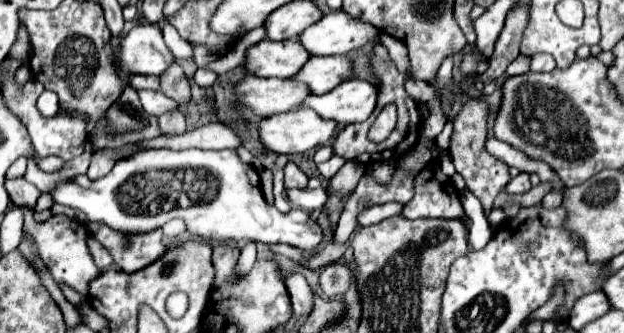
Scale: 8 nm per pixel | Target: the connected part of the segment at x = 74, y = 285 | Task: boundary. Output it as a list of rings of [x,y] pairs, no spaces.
[[[27,215],[25,227],[23,227],[23,241],[17,249],[21,251],[23,259],[29,265],[33,265],[33,259],[39,257],[45,263],[47,271],[51,273],[51,277],[57,285],[69,285],[71,289],[79,291],[81,295],[87,295],[87,285],[91,279],[95,279],[95,275],[99,275],[99,269],[95,269],[95,263],[89,257],[87,243],[83,243],[79,239],[75,241],[75,237],[77,237],[75,223],[69,221],[65,215],[59,215],[55,219],[57,221],[45,221],[39,225],[39,223],[35,223],[33,215]]]

